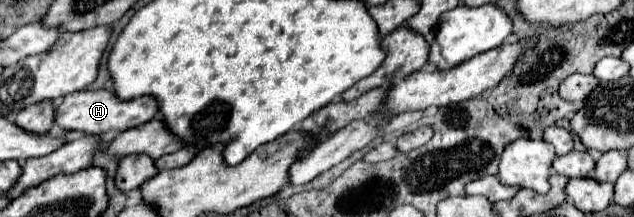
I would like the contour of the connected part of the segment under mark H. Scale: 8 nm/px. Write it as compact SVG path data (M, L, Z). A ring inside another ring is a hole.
M85 89L85 91L75 91L71 95L65 95L63 101L57 103L55 109L55 121L63 131L87 131L93 135L109 133L109 131L127 131L135 125L147 123L153 117L157 117L159 103L151 95L143 95L131 101L121 101L115 91L111 89Z

